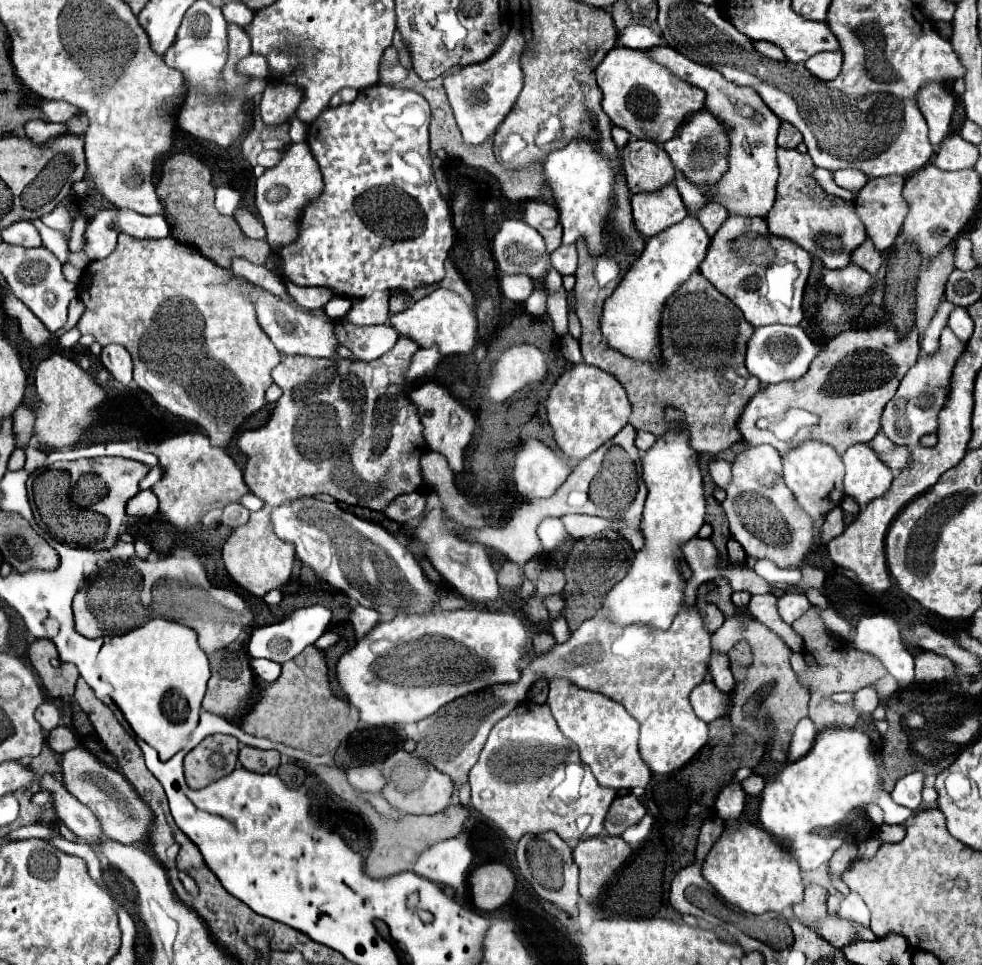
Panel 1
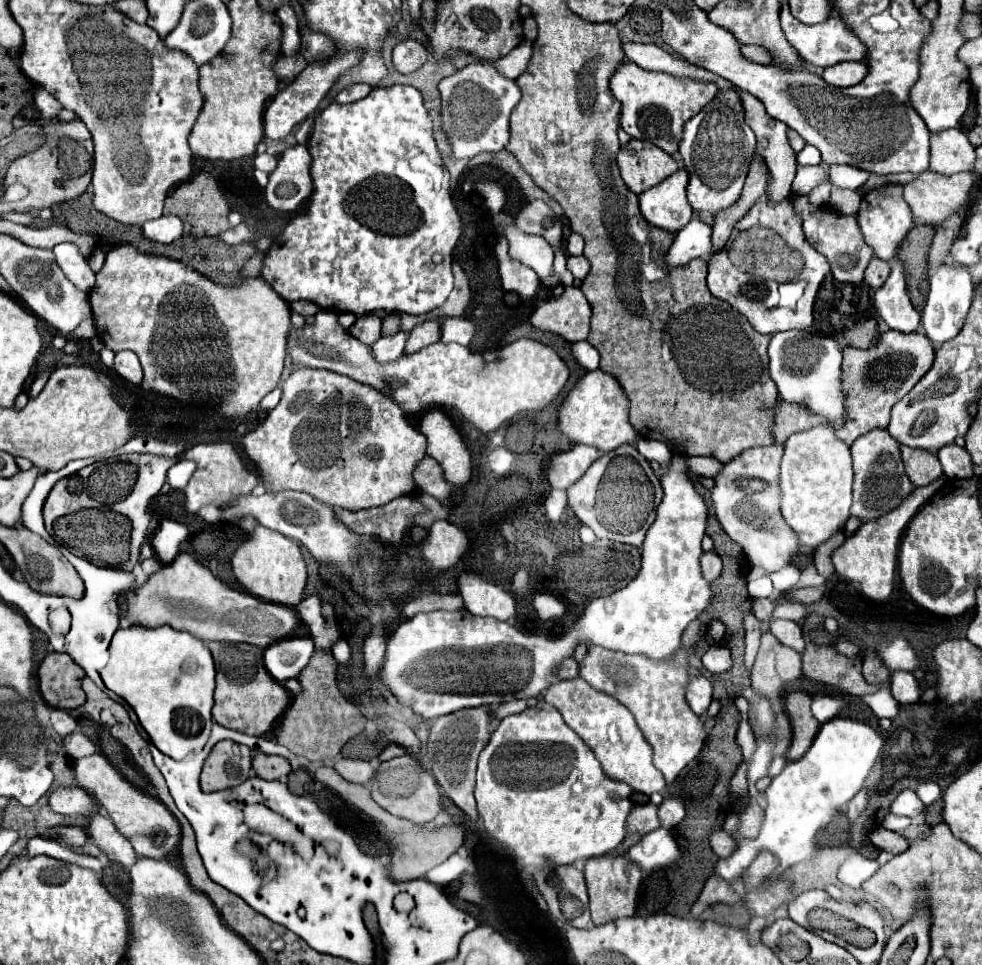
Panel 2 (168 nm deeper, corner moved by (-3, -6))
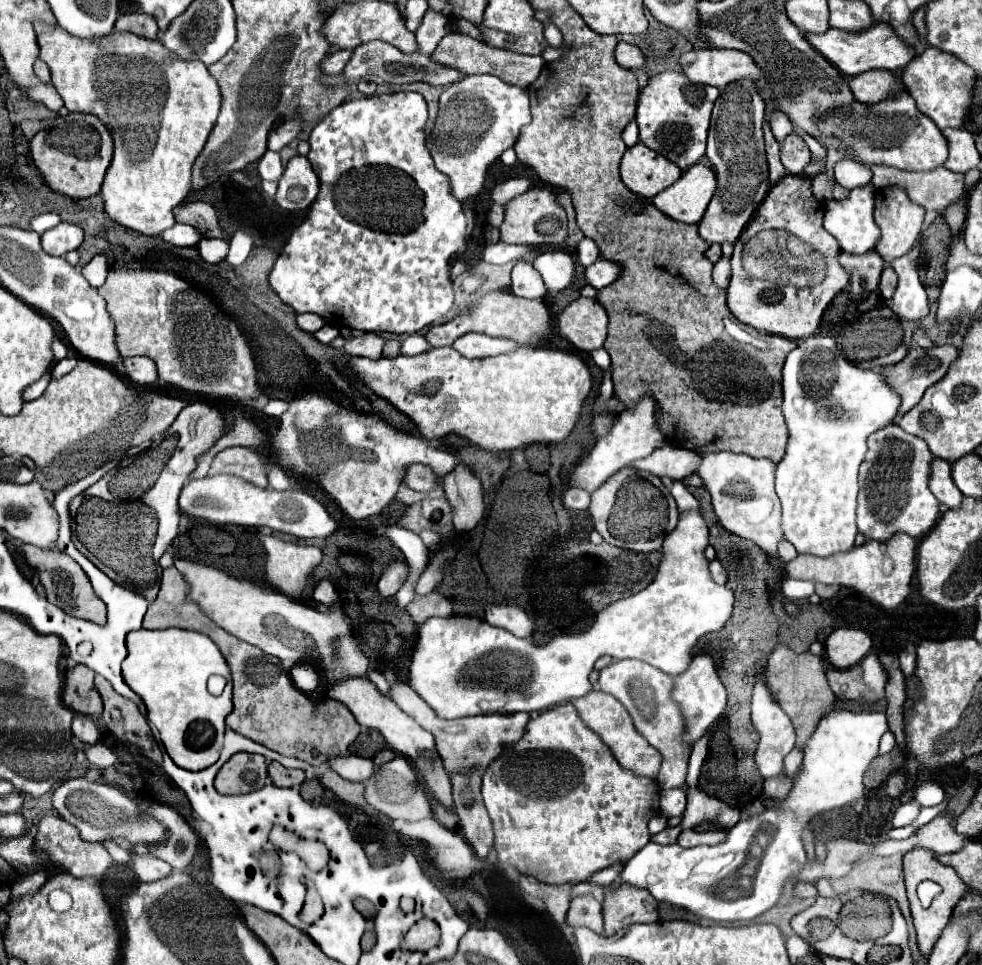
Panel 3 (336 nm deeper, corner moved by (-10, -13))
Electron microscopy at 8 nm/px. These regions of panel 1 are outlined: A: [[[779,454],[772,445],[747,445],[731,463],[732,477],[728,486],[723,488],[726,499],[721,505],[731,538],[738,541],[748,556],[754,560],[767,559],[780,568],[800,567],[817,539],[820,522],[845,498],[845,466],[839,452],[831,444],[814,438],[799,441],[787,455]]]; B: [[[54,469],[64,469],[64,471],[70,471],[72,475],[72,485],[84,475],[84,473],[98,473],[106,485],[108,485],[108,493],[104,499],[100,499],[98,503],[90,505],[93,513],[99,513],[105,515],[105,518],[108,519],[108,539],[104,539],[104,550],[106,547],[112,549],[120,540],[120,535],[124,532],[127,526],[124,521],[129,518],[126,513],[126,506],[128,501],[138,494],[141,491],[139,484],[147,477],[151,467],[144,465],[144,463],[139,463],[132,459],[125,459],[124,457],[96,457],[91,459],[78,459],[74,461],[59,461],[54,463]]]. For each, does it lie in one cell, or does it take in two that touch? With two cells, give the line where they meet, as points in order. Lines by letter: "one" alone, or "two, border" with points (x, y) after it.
A: two, border (781, 456), (783, 481), (795, 498), (795, 502), (811, 518), (813, 532), (816, 535)
B: one

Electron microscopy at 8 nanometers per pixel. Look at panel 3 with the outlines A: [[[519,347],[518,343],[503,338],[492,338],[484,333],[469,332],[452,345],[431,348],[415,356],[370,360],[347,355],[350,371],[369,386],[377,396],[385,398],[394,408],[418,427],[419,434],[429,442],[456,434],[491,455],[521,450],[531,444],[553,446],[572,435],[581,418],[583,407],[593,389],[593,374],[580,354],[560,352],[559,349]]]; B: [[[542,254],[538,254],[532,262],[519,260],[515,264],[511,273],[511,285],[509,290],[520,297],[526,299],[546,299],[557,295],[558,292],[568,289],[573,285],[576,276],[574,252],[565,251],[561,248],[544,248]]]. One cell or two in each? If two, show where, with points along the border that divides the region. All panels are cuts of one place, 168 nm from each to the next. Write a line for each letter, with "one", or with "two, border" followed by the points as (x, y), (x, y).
A: two, border (451, 346), (462, 355), (470, 358), (495, 355), (510, 351), (516, 346), (518, 347)
B: two, border (532, 262), (532, 266), (538, 272), (545, 286), (547, 295)

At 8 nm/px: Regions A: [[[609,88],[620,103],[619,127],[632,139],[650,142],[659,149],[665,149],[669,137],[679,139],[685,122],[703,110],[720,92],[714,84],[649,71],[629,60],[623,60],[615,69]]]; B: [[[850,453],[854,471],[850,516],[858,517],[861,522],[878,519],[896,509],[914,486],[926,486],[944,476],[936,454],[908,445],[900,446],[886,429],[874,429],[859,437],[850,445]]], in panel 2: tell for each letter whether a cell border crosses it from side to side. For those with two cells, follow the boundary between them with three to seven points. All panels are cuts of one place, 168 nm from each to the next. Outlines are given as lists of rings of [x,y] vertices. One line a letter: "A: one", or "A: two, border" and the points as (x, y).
A: one
B: two, border (900, 446), (899, 452), (904, 472), (913, 486)

